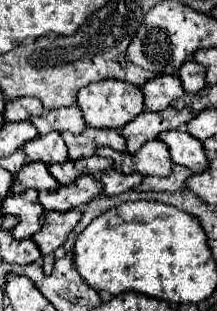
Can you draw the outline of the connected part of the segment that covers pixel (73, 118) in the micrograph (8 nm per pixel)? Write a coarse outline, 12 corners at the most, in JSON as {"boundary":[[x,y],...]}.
{"boundary":[[77,105],[57,107],[33,117],[41,135],[87,127]]}

